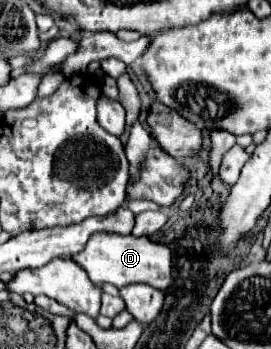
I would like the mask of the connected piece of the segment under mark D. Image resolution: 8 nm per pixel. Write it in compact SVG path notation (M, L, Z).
M95 233L87 247L73 257L73 261L77 261L97 285L113 283L119 289L131 283L145 283L155 289L167 289L171 285L171 249L163 243L151 241L149 237Z

